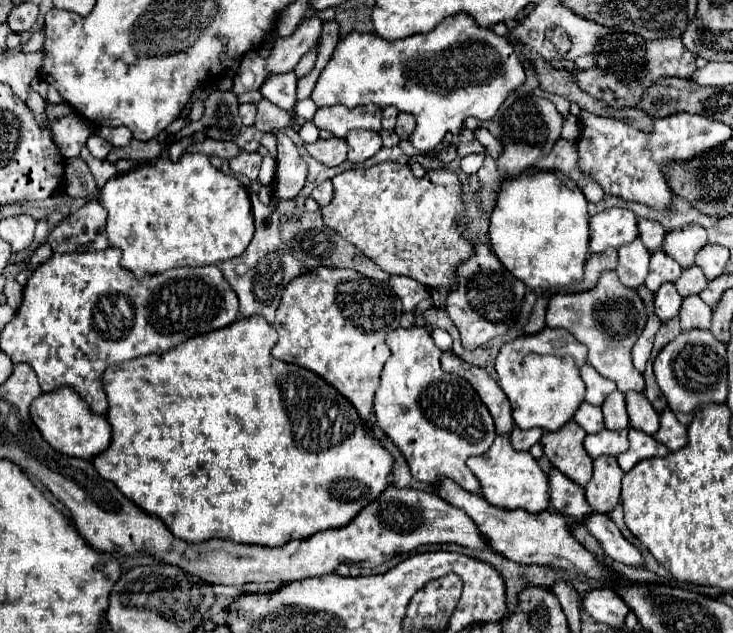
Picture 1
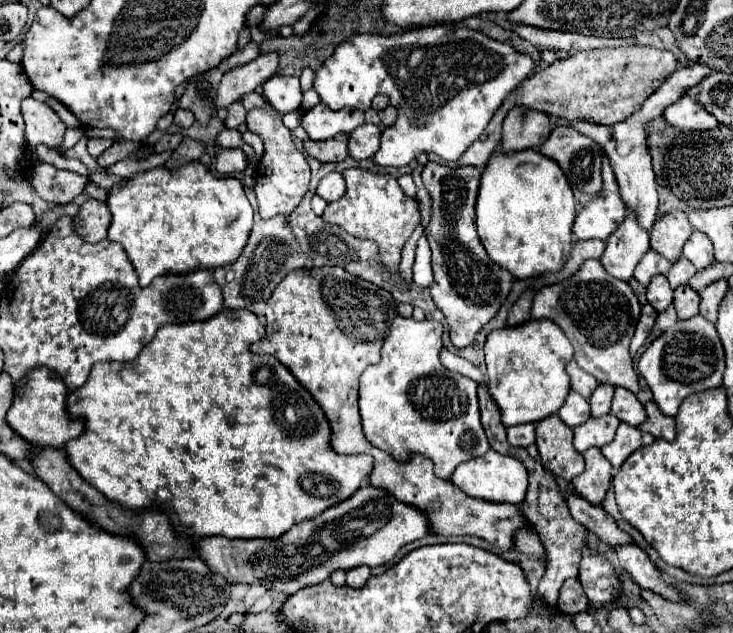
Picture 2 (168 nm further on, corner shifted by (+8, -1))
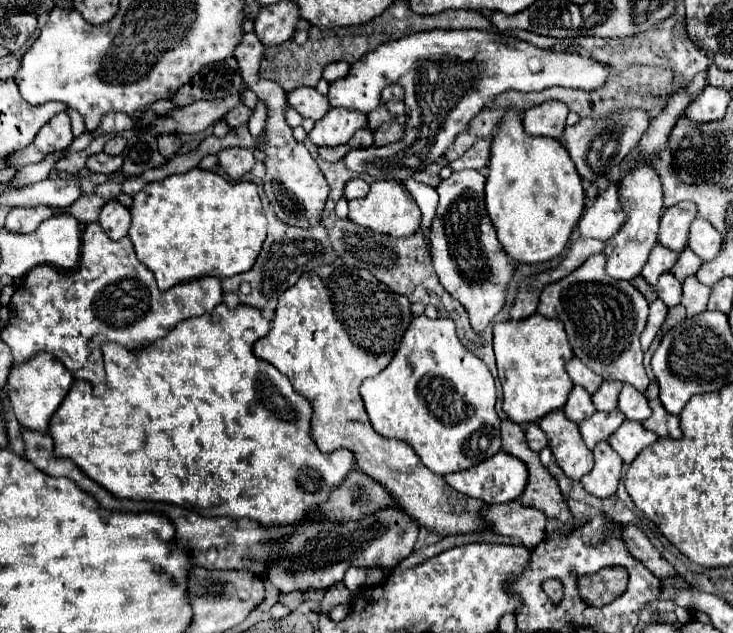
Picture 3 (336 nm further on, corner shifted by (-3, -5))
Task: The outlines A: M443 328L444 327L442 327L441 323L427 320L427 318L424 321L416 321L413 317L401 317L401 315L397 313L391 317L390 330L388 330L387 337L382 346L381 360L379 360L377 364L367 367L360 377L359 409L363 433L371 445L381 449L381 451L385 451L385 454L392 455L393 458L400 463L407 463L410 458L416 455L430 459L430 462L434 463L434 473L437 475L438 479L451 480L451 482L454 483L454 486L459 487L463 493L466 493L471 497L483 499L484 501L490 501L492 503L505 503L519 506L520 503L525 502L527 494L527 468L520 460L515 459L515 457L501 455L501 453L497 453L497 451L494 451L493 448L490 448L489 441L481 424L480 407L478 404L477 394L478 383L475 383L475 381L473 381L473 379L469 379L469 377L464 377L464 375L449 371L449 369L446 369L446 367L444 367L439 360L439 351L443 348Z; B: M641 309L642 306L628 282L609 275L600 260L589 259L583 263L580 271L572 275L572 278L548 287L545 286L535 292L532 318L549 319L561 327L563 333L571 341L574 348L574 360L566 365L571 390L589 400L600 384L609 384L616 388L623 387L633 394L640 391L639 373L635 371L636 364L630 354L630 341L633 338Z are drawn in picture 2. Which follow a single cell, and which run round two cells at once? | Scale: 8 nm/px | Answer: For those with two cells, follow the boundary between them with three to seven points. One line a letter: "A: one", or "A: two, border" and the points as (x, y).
A: two, border (490, 448), (479, 456), (464, 460), (450, 475), (450, 479)
B: two, border (574, 359), (587, 372), (600, 383)

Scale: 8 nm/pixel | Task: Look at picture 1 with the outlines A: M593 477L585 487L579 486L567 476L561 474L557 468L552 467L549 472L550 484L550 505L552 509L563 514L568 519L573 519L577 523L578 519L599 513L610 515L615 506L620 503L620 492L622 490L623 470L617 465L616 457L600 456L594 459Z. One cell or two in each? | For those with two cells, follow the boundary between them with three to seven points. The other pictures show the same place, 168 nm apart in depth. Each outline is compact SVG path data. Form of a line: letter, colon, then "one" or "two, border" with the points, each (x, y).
A: two, border (584, 487), (585, 501), (594, 512)

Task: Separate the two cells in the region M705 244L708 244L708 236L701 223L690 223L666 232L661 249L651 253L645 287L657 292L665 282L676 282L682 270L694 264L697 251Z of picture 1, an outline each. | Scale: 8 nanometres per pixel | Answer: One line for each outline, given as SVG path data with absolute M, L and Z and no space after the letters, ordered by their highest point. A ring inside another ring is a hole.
M690 223L666 232L661 249L681 267L687 268L694 264L697 251L705 244L708 244L705 227L701 223Z
M662 249L657 250L657 252L651 253L649 270L644 285L651 292L657 292L665 282L676 282L681 276L682 270L684 268L671 256L663 252Z

